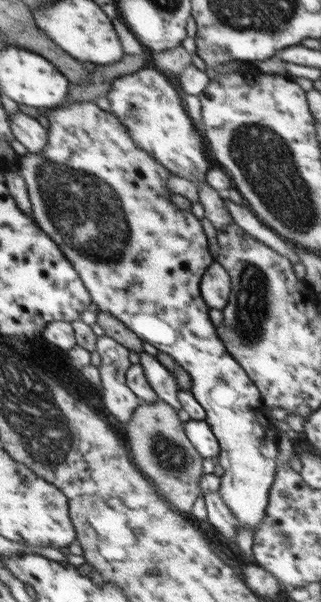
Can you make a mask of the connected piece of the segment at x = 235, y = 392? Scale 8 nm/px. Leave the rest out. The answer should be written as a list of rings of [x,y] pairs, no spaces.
[[[84,100],[83,102],[74,102],[69,106],[61,106],[59,109],[48,110],[45,115],[51,123],[51,127],[48,130],[48,143],[42,152],[37,154],[30,152],[29,155],[23,155],[19,163],[19,171],[21,171],[22,177],[26,180],[29,196],[33,203],[32,217],[50,238],[57,243],[57,246],[61,248],[66,258],[73,265],[73,268],[77,271],[77,274],[81,277],[83,284],[91,295],[92,307],[100,312],[111,314],[122,324],[125,324],[136,336],[139,336],[141,340],[153,345],[159,352],[169,354],[191,376],[192,389],[190,392],[195,397],[195,400],[205,409],[205,422],[211,427],[220,445],[219,466],[222,466],[225,472],[220,476],[220,489],[218,492],[225,501],[225,504],[231,509],[231,512],[237,517],[240,524],[238,531],[242,526],[252,526],[255,532],[265,516],[269,491],[274,483],[279,465],[277,461],[279,455],[279,430],[273,426],[273,421],[267,418],[262,396],[257,386],[249,379],[241,365],[227,353],[225,345],[219,341],[217,330],[210,320],[208,314],[210,308],[207,307],[201,296],[200,284],[203,273],[214,263],[214,259],[211,256],[210,247],[207,244],[207,237],[203,227],[201,227],[201,222],[191,211],[182,211],[171,202],[172,193],[165,186],[167,179],[171,175],[170,172],[148,152],[145,152],[133,142],[133,139],[129,136],[128,129],[112,113],[104,112],[93,101]]]

